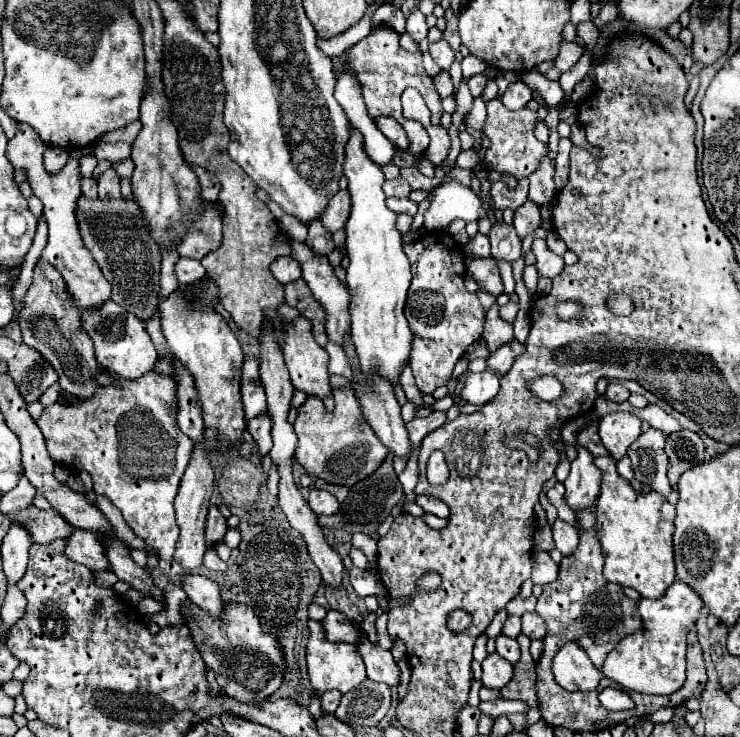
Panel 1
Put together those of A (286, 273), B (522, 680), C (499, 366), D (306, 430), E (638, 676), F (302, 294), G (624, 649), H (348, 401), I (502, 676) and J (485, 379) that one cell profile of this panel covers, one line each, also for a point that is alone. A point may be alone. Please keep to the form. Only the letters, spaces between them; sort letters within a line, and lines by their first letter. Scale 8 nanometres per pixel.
A
B
C
D H
E G
F
I
J

